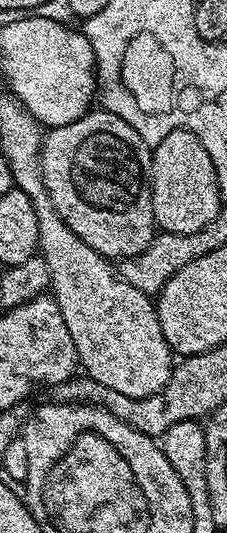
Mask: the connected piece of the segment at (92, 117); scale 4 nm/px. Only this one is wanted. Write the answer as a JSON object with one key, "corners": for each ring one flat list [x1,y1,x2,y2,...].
{"corners":[[88,111,67,126,46,130,39,152,43,182,57,215,61,215,73,235,108,259,136,257,145,252,147,245,157,236,151,202,152,150,125,120,110,112,98,112]]}

